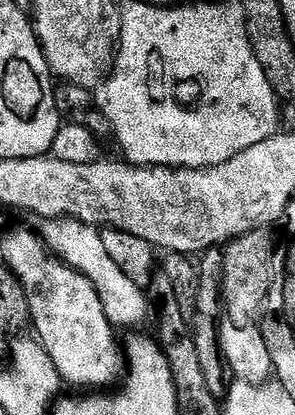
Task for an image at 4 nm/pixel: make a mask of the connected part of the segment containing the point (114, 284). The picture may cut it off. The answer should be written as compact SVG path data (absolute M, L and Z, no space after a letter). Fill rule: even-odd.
M49 220L41 223L41 228L38 228L39 235L42 237L45 244L57 253L64 263L72 268L77 268L86 279L96 287L98 294L102 298L102 304L106 310L106 318L117 329L136 328L139 324L144 324L148 320L148 315L153 315L154 308L148 305L148 296L141 285L135 284L130 278L126 278L126 274L122 274L122 270L118 266L118 262L114 262L114 258L110 258L110 253L106 250L106 242L103 235L91 224L83 224L80 220Z

